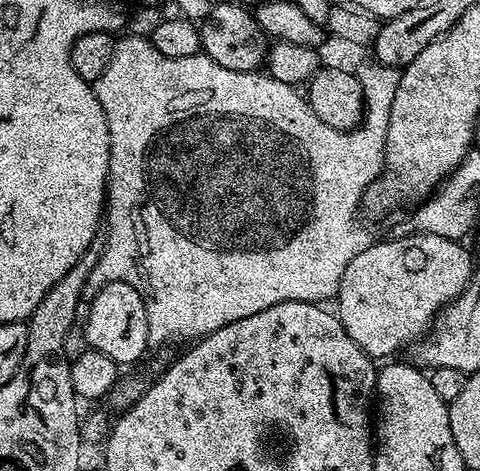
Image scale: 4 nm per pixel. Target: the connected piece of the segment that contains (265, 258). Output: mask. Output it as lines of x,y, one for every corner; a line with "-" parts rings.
147,35
119,37
116,40
114,54
110,58
110,66
106,66
104,73
94,82
96,97
106,114
106,126
110,130
110,162
108,163
108,183
106,185
106,231
108,233
108,241
98,258
98,262
94,266
94,270
90,270
90,278
84,287
84,296
88,298
95,296
98,290
102,290
102,286
106,286
110,282
126,282
130,286
134,286
134,290
138,290
138,294
144,300
144,305
146,306
148,342
152,346
164,344
167,340
195,341
197,338
208,336
214,330
218,330
230,322
238,322
242,318
250,318
250,314
258,314
270,306
281,304
287,300
306,300
309,302
331,301
340,290
340,279
346,270
346,266
350,266
350,262
355,256
362,250
366,250
370,243
367,230
356,221
356,207
358,209
361,207
365,190
376,181
377,176
381,175
384,166
386,126
390,122
390,105
394,102
394,93
398,91
398,82
400,81
401,69
391,68
379,62
373,63
373,65
373,68
359,69
358,72
360,84
365,88
364,99
366,101
366,107
364,110
364,119
352,131
339,132
338,130
334,130
334,126
326,126
326,122
322,122
322,118
318,118
314,114
314,110
308,105
307,99
301,93
299,96
296,93
299,91
293,85
287,84
286,82
278,82
263,71
235,72
234,70
226,70
226,66
218,66
218,62
214,62
209,56
203,54
191,56
190,58
166,58
154,48
151,39

